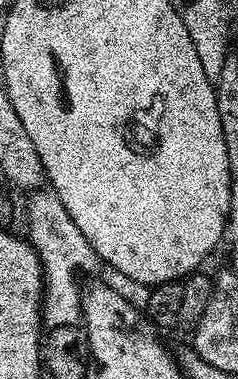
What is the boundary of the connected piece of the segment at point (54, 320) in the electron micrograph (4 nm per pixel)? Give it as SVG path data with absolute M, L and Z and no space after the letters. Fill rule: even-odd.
M35 189L29 192L26 203L26 231L28 242L36 249L42 266L42 285L44 294L42 296L42 326L51 327L72 327L82 318L82 292L84 290L83 280L78 280L81 271L94 271L100 267L98 254L92 249L88 237L76 229L76 221L68 217L68 209L60 205L60 197L53 189Z

